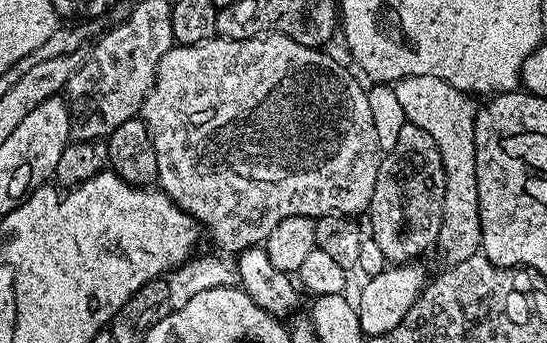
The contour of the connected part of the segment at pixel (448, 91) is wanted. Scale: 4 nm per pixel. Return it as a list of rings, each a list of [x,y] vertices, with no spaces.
[[[412,75],[393,82],[397,100],[403,108],[407,122],[432,135],[440,151],[444,171],[444,199],[442,222],[436,246],[442,252],[447,266],[464,263],[482,248],[478,188],[476,187],[476,147],[474,146],[474,115],[476,105],[456,87],[432,75]]]

